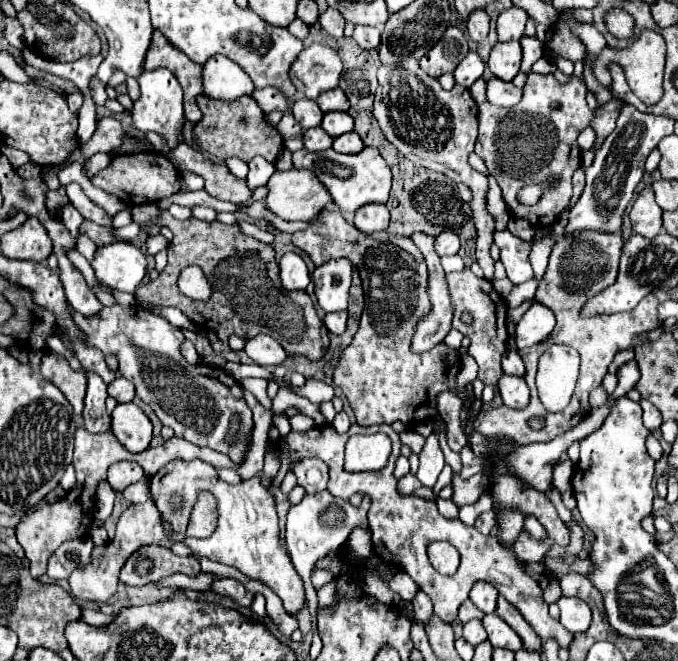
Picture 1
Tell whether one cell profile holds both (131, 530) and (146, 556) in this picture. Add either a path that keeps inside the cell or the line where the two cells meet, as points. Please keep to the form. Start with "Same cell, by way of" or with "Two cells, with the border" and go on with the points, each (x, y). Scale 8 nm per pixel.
Two cells, with the border (120, 582), (119, 575), (123, 565), (142, 546), (170, 548)

